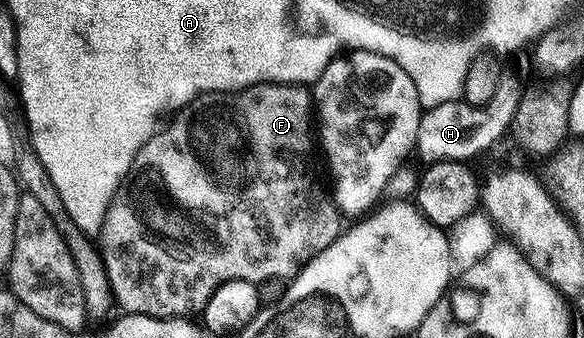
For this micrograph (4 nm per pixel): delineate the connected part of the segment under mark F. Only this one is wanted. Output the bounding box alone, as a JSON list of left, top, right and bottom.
[99,84,343,317]

